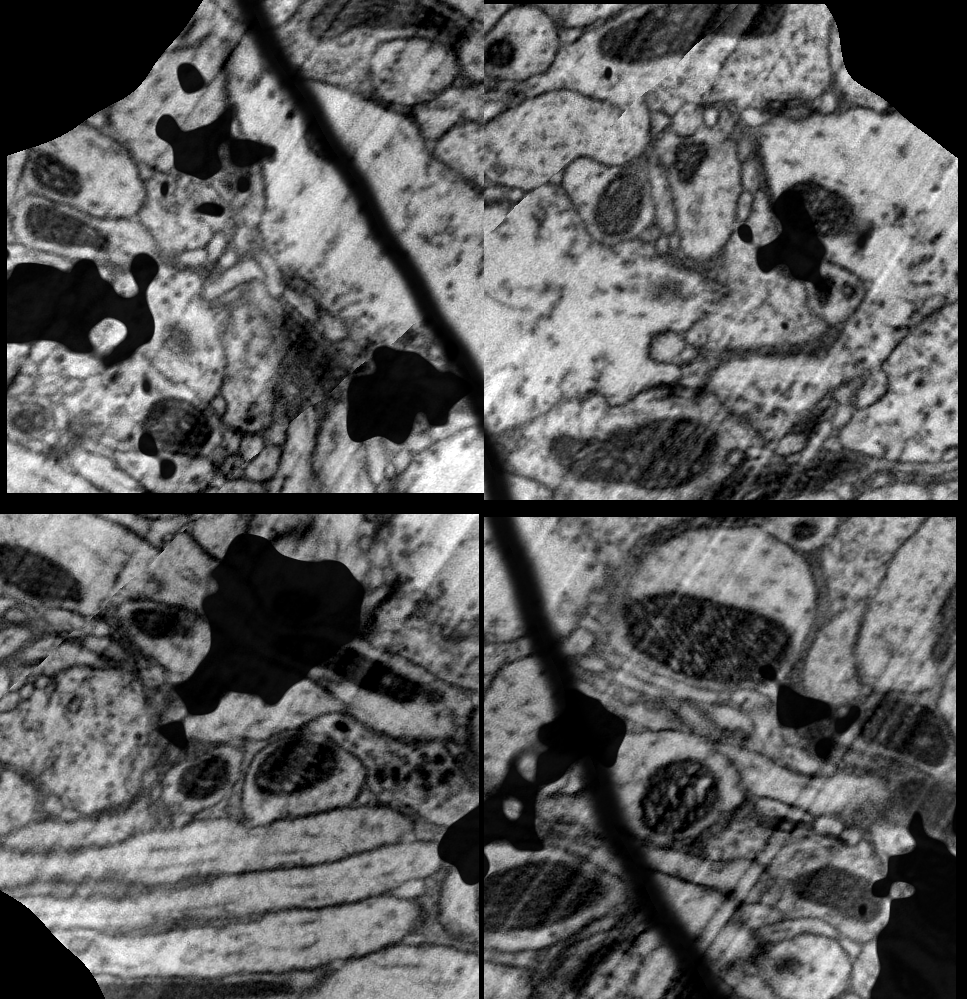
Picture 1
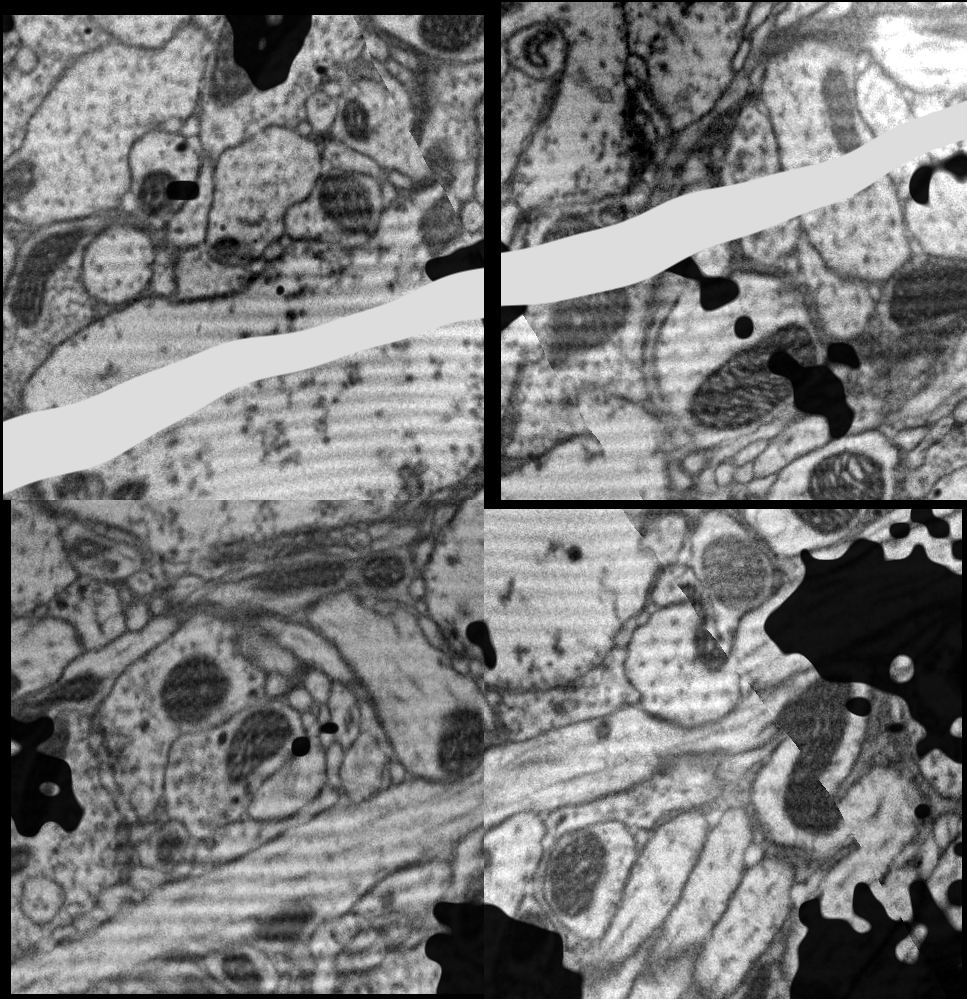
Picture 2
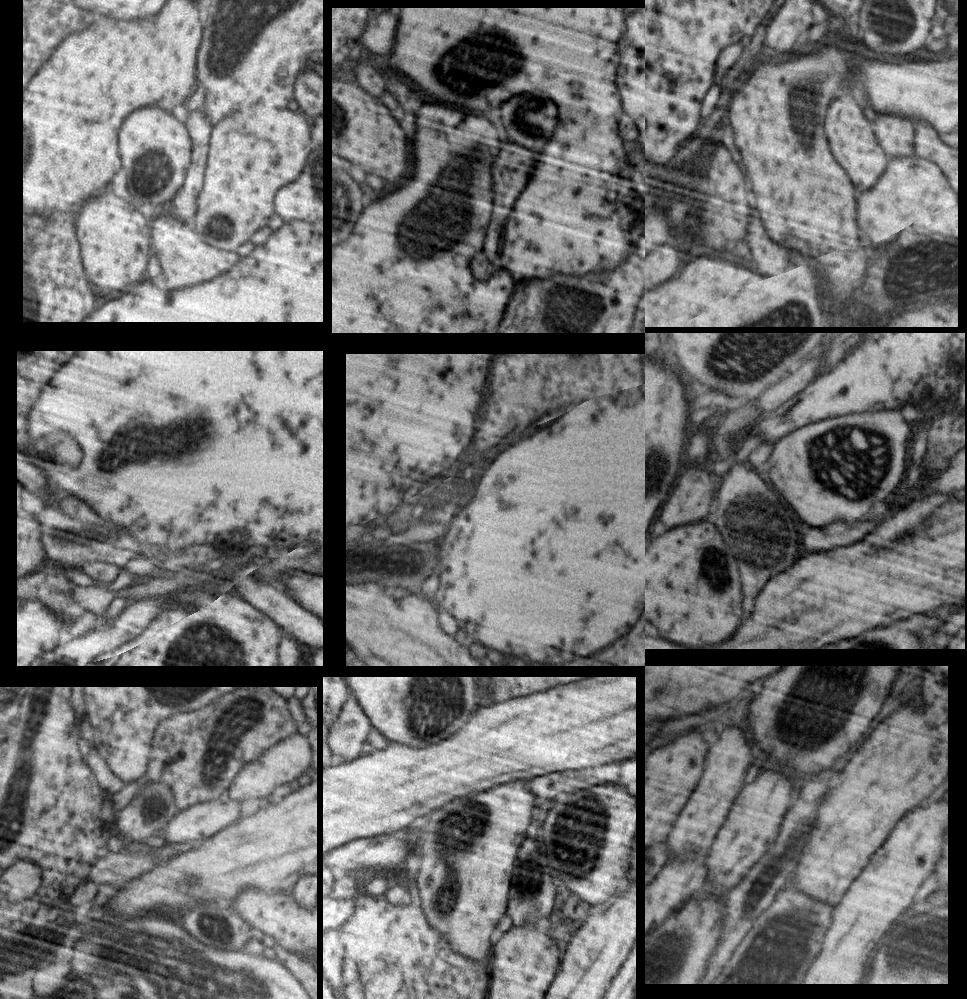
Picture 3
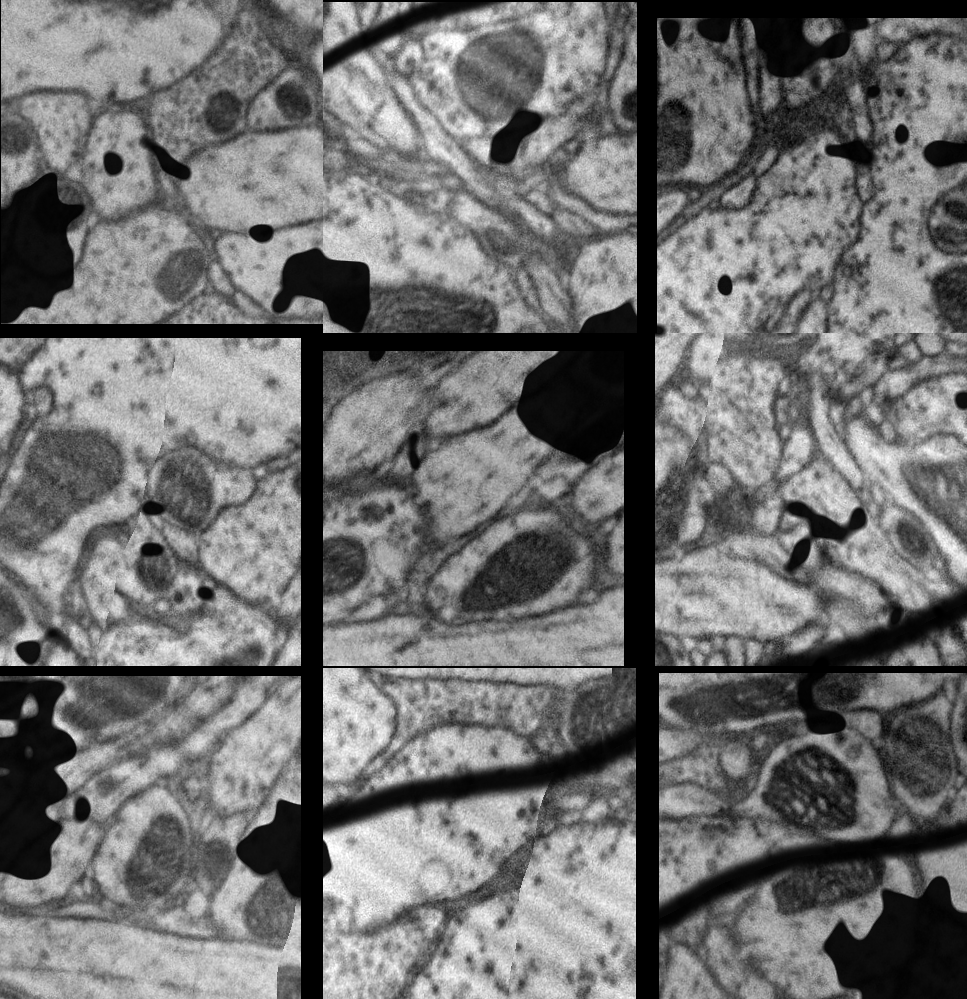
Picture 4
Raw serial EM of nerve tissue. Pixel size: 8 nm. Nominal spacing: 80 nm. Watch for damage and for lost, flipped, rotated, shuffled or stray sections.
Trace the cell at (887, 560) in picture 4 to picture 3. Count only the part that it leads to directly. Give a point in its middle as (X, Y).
(302, 931)

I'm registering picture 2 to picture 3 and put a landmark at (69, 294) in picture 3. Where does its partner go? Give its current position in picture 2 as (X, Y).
(73, 304)

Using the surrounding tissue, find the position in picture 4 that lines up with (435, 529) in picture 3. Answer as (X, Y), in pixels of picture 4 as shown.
(562, 790)

